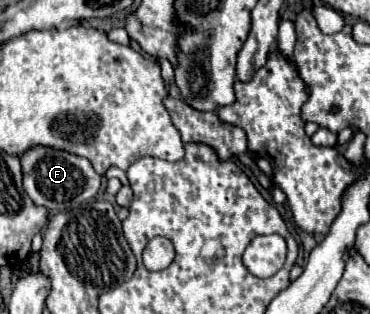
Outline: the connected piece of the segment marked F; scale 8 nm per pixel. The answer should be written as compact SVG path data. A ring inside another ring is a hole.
M38 146L36 150L28 150L22 158L22 176L24 176L24 190L36 206L44 206L50 212L64 212L82 206L86 200L94 198L100 190L100 174L92 168L86 158L64 154L62 150L44 150Z

